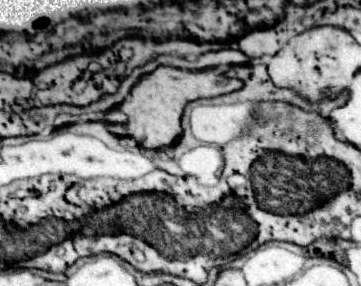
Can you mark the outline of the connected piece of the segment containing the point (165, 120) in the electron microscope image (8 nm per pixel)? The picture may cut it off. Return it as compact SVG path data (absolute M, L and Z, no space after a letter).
M158 66L154 72L144 74L138 78L138 82L132 86L130 96L116 106L120 112L128 116L126 130L132 132L132 138L144 146L144 148L162 148L174 144L174 140L180 134L180 116L190 100L198 98L212 98L220 94L228 94L242 88L242 82L236 78L226 78L222 74L206 72L206 70L182 70L172 66Z

